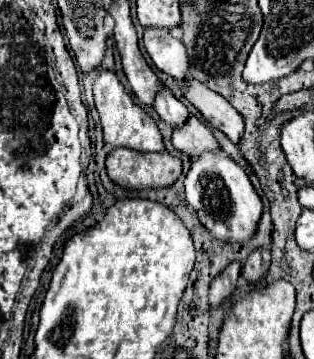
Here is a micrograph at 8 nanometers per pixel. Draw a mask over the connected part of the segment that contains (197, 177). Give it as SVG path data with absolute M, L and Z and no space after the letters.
M203 152L191 160L191 168L185 176L185 196L213 238L245 242L255 234L263 210L261 198L255 192L247 172L227 152Z

